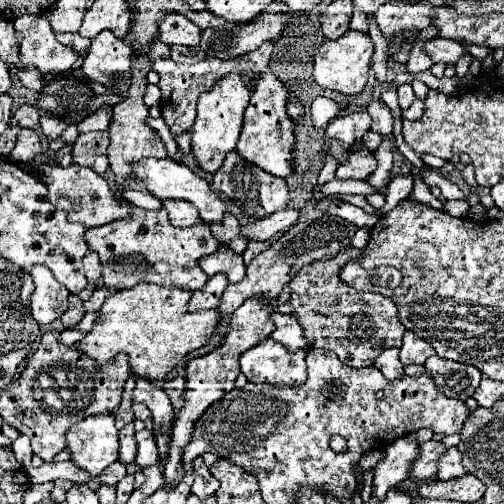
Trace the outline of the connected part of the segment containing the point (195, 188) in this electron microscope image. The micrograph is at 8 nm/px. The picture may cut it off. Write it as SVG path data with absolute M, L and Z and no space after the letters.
M165 157L165 159L143 159L143 161L135 161L131 165L133 169L133 175L135 175L135 181L141 183L153 197L157 197L159 201L167 201L167 199L183 199L183 201L191 201L197 209L199 209L199 215L205 223L217 223L221 221L223 213L227 211L223 199L211 191L209 183L205 179L201 179L199 175L195 175L187 165L183 163L175 163L173 159Z

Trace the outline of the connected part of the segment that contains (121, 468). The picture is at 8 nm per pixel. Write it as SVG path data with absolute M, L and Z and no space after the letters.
M115 461L113 465L109 465L107 469L105 469L105 473L101 475L101 483L105 483L105 485L117 485L121 479L125 477L125 465L121 463L121 461Z

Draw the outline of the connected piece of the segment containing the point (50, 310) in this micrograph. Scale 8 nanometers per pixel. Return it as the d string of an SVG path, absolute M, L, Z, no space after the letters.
M41 265L31 269L35 291L31 295L31 313L39 325L51 325L67 311L69 291Z

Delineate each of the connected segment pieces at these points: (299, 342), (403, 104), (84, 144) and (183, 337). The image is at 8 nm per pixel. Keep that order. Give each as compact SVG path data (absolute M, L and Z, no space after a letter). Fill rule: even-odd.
M273 311L271 319L275 323L275 331L271 333L271 337L277 343L281 343L283 347L287 347L291 353L297 351L297 349L305 349L303 327L299 325L299 321L293 315L281 315L281 313Z
M409 83L397 87L397 97L399 97L399 107L401 107L401 109L407 109L407 107L417 99L415 93L413 93L413 87L411 87Z
M91 131L79 135L73 145L73 163L79 167L89 167L97 175L105 175L107 163L107 147L109 147L109 133L107 131ZM101 147L101 151L97 149Z
M141 283L125 291L113 293L103 303L93 329L75 343L79 353L95 359L99 365L107 365L117 353L129 355L131 373L143 379L163 379L187 353L199 349L217 331L217 311L189 313L187 301L191 291L159 287L153 283Z

